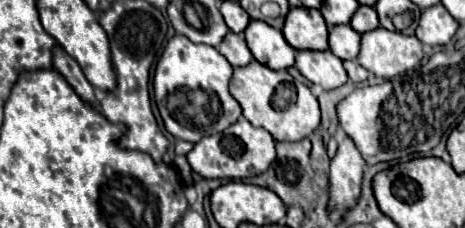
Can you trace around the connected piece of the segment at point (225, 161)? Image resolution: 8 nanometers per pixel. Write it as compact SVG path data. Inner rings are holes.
M239 118L239 122L229 126L225 132L219 132L215 136L207 136L207 138L199 140L193 146L193 150L187 154L187 160L193 168L193 172L197 172L203 178L219 178L219 180L239 178L239 180L243 180L243 178L253 178L253 176L263 174L275 162L275 156L277 156L277 152L275 152L273 136L265 128L257 128L257 126L249 124L245 118ZM227 136L235 136L237 140L241 140L241 144L243 144L241 154L233 156L221 148L221 140Z

